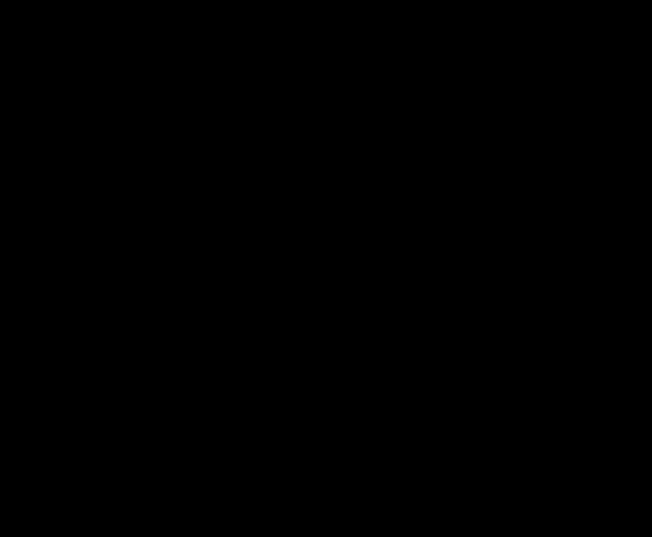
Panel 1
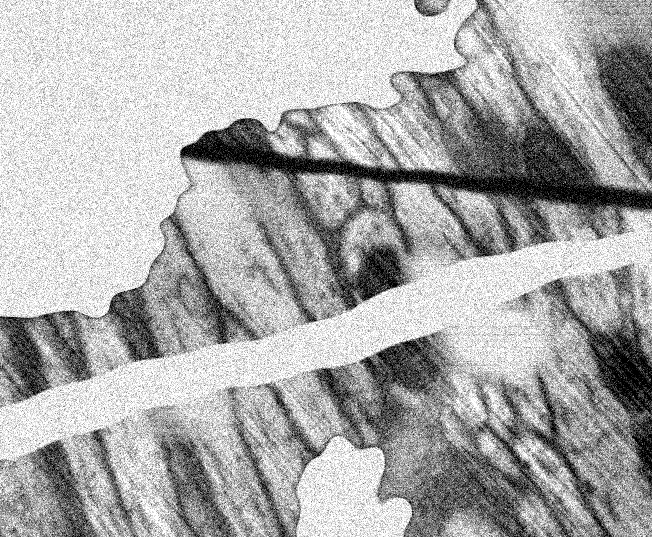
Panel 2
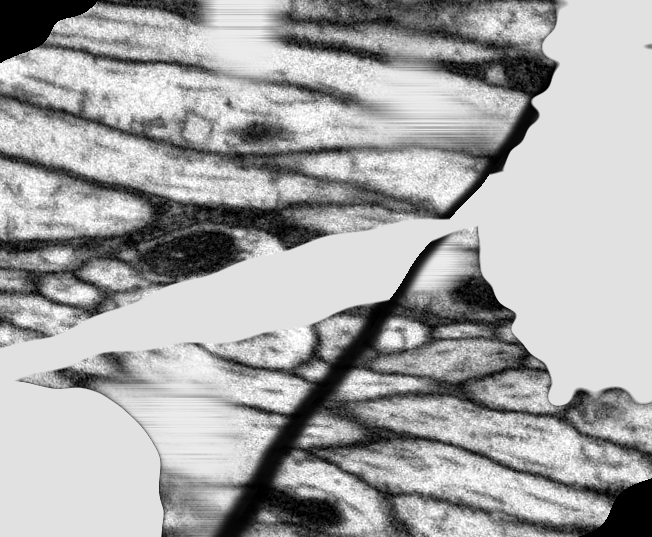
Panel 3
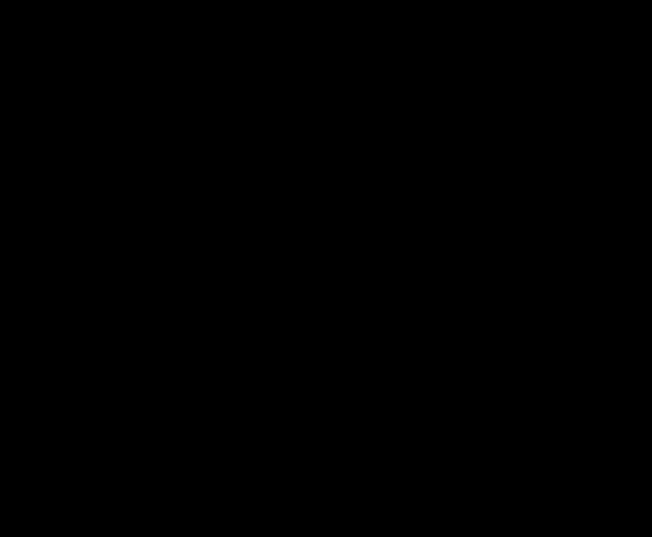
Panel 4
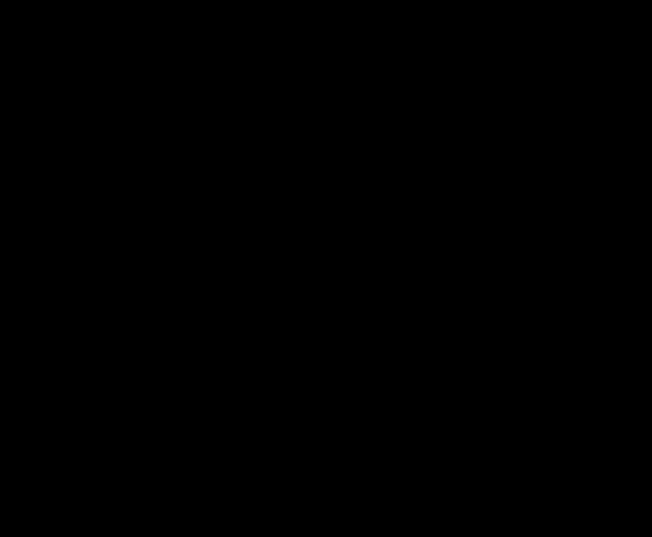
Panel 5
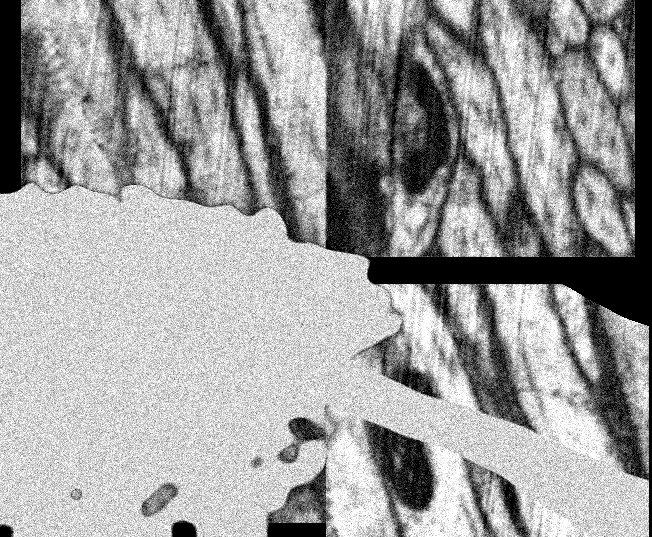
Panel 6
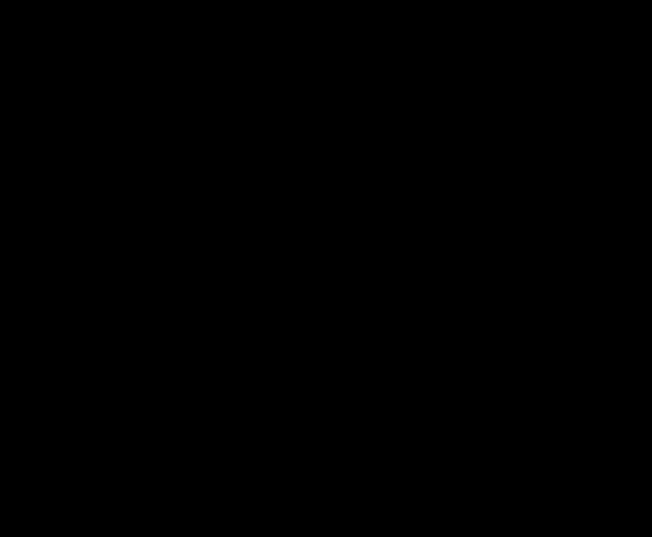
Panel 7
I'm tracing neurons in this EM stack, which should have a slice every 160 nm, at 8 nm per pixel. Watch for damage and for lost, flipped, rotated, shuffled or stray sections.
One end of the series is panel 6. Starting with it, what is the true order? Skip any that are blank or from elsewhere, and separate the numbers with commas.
6, 3, 2

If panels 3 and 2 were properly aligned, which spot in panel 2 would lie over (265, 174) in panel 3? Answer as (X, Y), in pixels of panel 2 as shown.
(308, 383)

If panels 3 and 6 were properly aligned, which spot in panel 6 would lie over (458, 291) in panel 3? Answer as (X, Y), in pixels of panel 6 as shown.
(73, 146)

